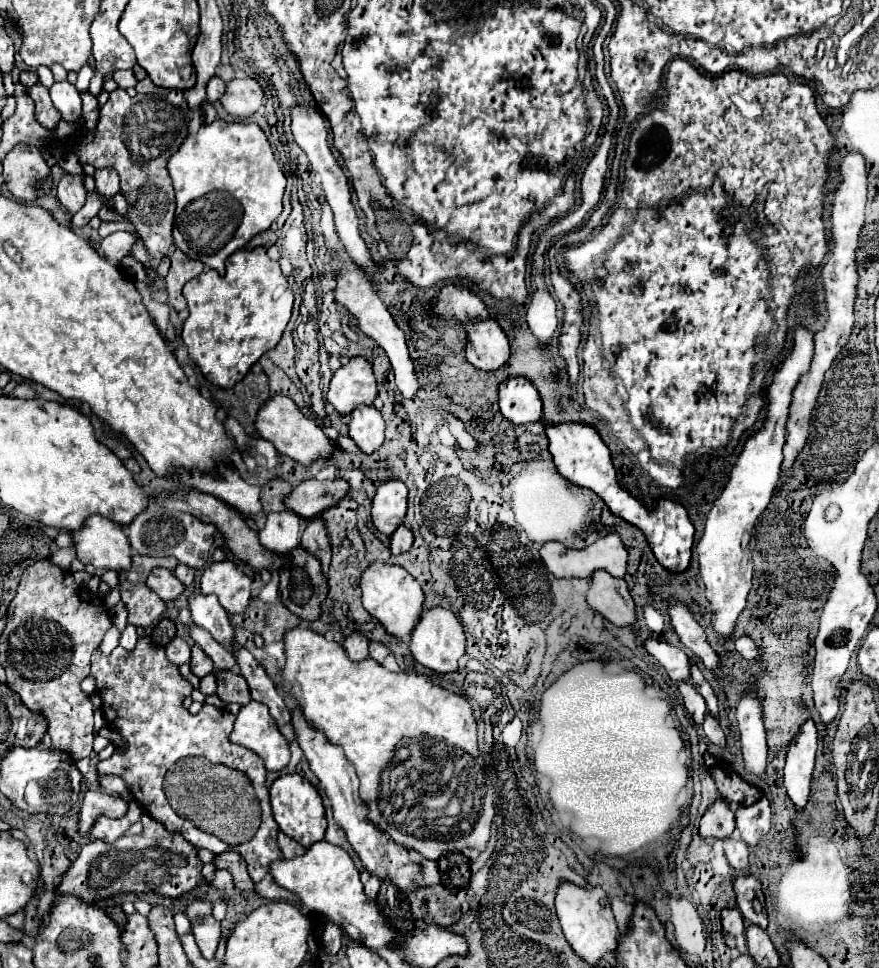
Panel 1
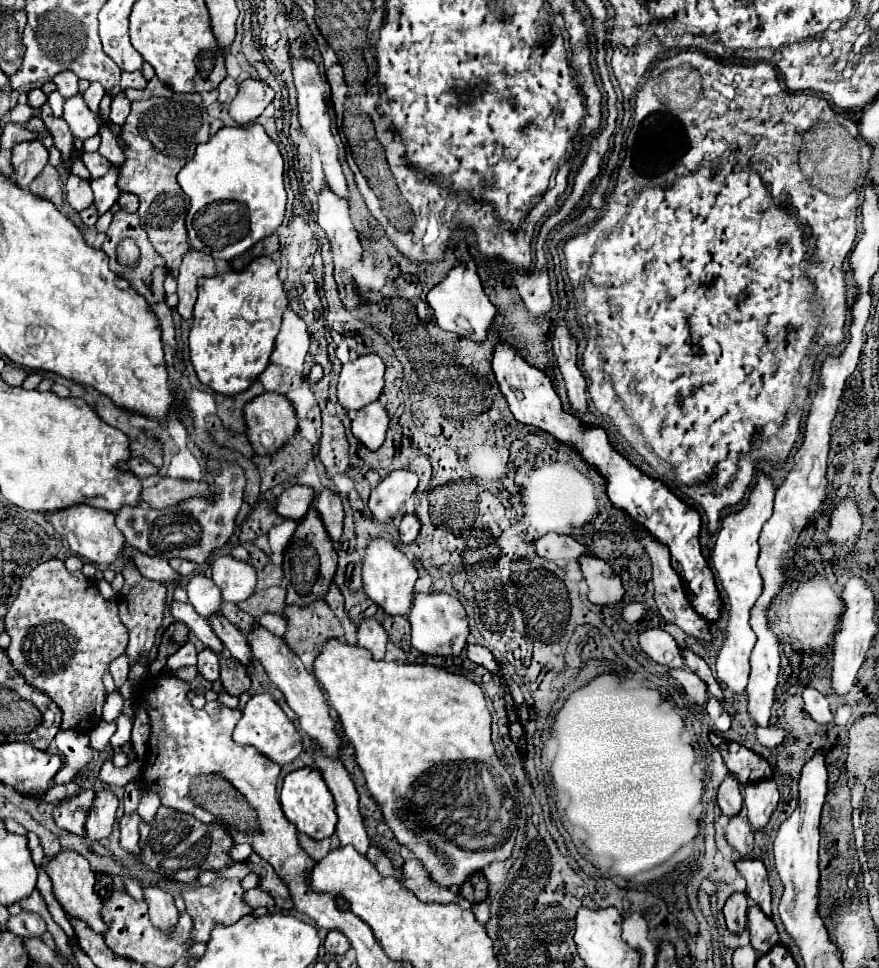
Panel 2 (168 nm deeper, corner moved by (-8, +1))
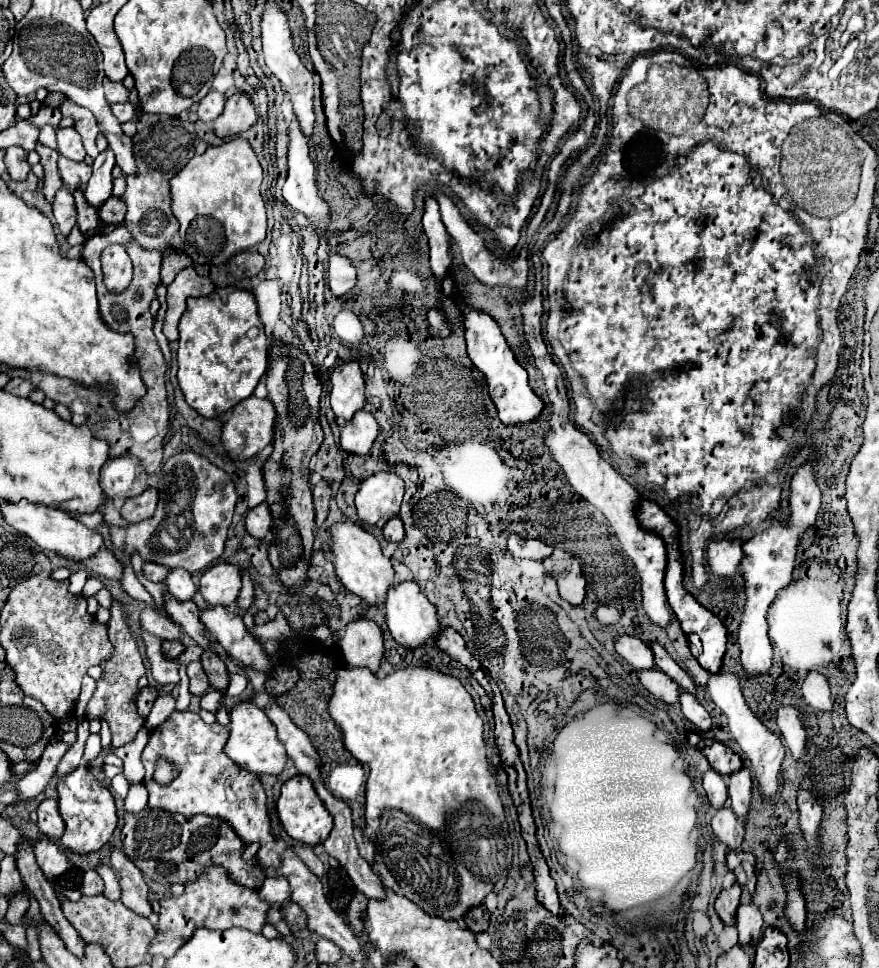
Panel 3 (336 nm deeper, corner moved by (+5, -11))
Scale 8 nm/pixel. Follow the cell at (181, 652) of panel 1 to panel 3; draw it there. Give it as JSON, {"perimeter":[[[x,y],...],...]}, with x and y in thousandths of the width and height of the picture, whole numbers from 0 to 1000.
{"perimeter":[[[162,654],[162,658],[166,662],[166,675],[168,675],[168,681],[173,687],[173,697],[177,701],[177,706],[180,708],[189,708],[189,706],[200,708],[205,704],[203,687],[200,687],[200,683],[191,683],[184,679],[184,675],[182,675],[184,662],[177,660],[175,656],[166,656],[166,654]]]}

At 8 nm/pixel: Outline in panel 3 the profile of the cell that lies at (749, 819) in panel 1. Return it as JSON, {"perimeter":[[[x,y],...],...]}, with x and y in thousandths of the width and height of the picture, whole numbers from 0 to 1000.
{"perimeter":[[[844,794],[828,803],[828,821],[833,825],[833,838],[840,844],[849,844],[856,830],[856,805],[851,794]]]}

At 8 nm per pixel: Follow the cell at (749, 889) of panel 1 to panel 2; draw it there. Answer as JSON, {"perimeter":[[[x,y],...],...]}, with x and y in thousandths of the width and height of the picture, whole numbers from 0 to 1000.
{"perimeter":[[[841,887],[836,894],[850,908],[850,927],[854,927],[868,943],[877,947],[877,920],[870,894],[863,887]]]}

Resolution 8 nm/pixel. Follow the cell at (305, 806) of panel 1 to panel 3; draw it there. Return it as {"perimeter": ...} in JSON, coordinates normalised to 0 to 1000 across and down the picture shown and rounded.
{"perimeter":[[[337,801],[332,805],[328,805],[323,811],[321,811],[321,817],[319,817],[319,823],[316,823],[316,830],[314,830],[314,840],[316,840],[316,846],[323,854],[323,858],[339,871],[346,871],[346,873],[362,873],[362,871],[369,871],[371,865],[375,863],[378,858],[378,844],[375,840],[371,838],[371,834],[366,832],[364,823],[359,821],[357,813],[355,813],[355,807],[350,803],[344,803],[344,801]]]}

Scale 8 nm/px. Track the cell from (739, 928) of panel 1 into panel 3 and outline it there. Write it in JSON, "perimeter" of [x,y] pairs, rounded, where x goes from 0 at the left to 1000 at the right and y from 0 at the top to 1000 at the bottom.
{"perimeter":[[[837,912],[830,920],[821,920],[815,929],[815,943],[821,949],[824,956],[835,956],[837,949],[837,939],[840,939],[840,929],[842,929],[842,914]]]}

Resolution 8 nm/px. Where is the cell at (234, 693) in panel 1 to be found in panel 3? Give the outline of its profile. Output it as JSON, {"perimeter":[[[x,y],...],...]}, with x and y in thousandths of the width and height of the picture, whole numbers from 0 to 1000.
{"perimeter":[[[232,673],[228,683],[230,683],[230,689],[232,689],[232,693],[234,693],[237,701],[239,701],[241,712],[255,716],[259,712],[259,706],[262,706],[257,685],[243,673]]]}

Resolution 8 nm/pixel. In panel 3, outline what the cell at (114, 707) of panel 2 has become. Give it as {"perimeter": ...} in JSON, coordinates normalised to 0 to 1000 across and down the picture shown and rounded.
{"perimeter":[[[102,757],[100,765],[98,765],[98,774],[96,774],[96,782],[93,782],[91,792],[86,796],[82,796],[80,801],[75,801],[73,805],[68,805],[66,811],[64,811],[66,830],[68,830],[68,842],[71,842],[73,850],[75,850],[75,858],[73,858],[71,867],[68,867],[68,871],[71,871],[71,875],[77,875],[84,881],[107,881],[107,879],[116,877],[123,871],[123,867],[130,861],[130,856],[132,856],[130,823],[100,796],[100,786],[107,784],[114,776],[116,776],[114,759],[111,757]]]}

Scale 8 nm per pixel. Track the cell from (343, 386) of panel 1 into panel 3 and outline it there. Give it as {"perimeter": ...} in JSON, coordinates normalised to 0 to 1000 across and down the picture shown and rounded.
{"perimeter":[[[407,373],[385,377],[375,387],[375,418],[385,433],[398,435],[400,429],[414,420],[414,387]]]}

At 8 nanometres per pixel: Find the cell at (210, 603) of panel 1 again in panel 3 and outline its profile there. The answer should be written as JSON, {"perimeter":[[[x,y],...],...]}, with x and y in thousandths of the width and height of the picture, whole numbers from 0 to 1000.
{"perimeter":[[[196,588],[187,602],[191,604],[191,611],[200,621],[216,621],[223,615],[223,604],[216,592],[209,588]]]}

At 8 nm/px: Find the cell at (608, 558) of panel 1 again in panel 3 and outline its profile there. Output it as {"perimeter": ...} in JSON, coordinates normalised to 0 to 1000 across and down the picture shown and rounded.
{"perimeter":[[[580,553],[578,569],[582,571],[582,575],[589,575],[589,577],[619,580],[623,573],[628,573],[630,565],[626,565],[623,561],[612,559],[612,557],[594,557],[592,553]]]}

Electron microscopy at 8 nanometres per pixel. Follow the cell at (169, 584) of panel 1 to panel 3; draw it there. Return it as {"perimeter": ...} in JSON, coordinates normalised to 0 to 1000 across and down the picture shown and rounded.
{"perimeter":[[[116,565],[116,569],[109,571],[109,577],[100,577],[98,586],[109,594],[137,600],[139,598],[139,582],[134,582],[134,580],[137,577],[132,573],[127,573],[127,569]]]}

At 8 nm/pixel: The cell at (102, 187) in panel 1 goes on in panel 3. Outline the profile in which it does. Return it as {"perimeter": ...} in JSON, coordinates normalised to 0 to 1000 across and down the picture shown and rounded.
{"perimeter":[[[73,162],[66,164],[66,175],[68,175],[68,181],[71,181],[73,193],[77,193],[77,195],[84,195],[89,191],[100,189],[102,179],[105,179],[105,175],[96,166],[89,168],[89,166],[73,164]]]}

